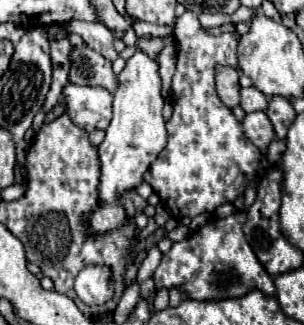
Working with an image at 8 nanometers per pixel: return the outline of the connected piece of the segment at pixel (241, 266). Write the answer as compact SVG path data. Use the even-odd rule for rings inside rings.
M234 212L228 218L218 218L212 224L208 222L192 236L174 242L152 274L156 288L180 288L184 298L190 300L228 300L240 298L252 290L260 290L264 296L276 296L270 274L264 270L264 266L260 266L256 254L242 234L244 220L244 212Z

